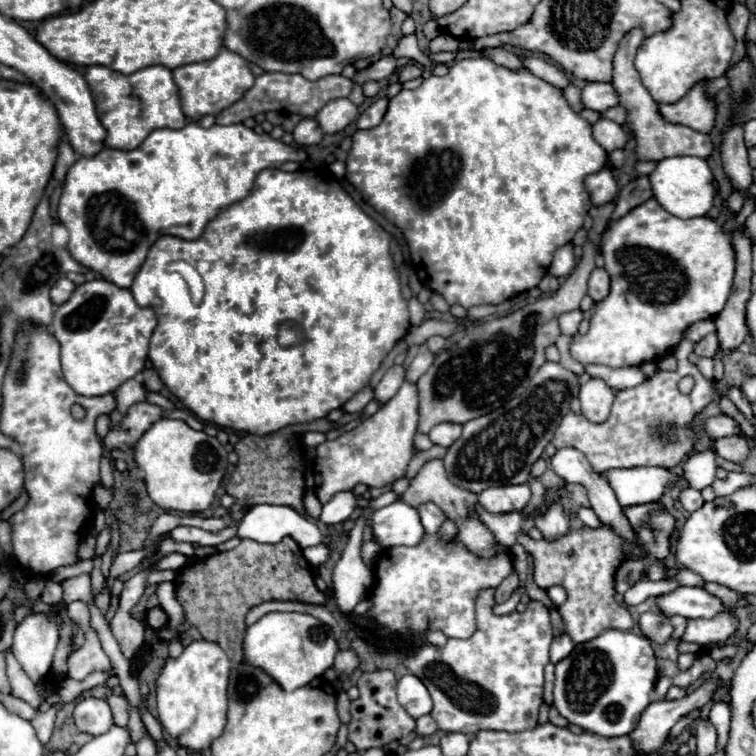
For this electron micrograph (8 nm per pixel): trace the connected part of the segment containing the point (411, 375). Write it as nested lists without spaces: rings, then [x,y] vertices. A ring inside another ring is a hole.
[[[422,344],[418,354],[416,354],[416,358],[412,360],[412,364],[406,370],[406,380],[408,382],[416,382],[432,366],[432,362],[434,362],[434,354],[428,350],[426,344]]]

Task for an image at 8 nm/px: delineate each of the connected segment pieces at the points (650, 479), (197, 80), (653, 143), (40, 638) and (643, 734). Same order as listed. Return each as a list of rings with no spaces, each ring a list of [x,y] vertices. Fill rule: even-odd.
[[[628,468],[628,470],[608,470],[606,480],[612,484],[620,504],[636,506],[656,502],[666,488],[682,480],[666,468]]]
[[[220,48],[218,56],[214,56],[212,60],[186,64],[174,68],[172,72],[174,72],[174,82],[180,88],[180,102],[188,120],[198,120],[206,114],[216,116],[230,104],[238,102],[244,96],[244,92],[254,84],[254,74],[250,72],[248,62],[240,54],[230,52],[228,48]]]
[[[632,28],[618,44],[618,50],[614,54],[612,60],[612,84],[616,88],[616,92],[620,92],[620,104],[624,104],[624,108],[628,108],[628,120],[626,124],[632,128],[634,136],[636,136],[636,156],[640,160],[662,160],[668,156],[700,156],[706,158],[712,154],[712,142],[708,138],[708,134],[696,132],[692,128],[686,126],[678,126],[678,124],[668,124],[662,120],[660,112],[658,112],[658,104],[654,102],[654,98],[650,96],[650,92],[642,86],[640,76],[634,68],[634,56],[640,48],[644,40],[644,32],[642,28]]]
[[[44,612],[28,614],[14,632],[12,654],[22,664],[32,682],[44,682],[52,668],[52,656],[58,644],[58,624]]]
[[[716,676],[706,678],[708,682],[700,684],[692,694],[688,694],[682,700],[656,700],[650,702],[644,712],[640,714],[638,726],[632,732],[634,746],[640,754],[652,754],[660,750],[660,746],[666,742],[670,728],[688,712],[702,708],[706,702],[712,700],[714,690],[718,686]]]

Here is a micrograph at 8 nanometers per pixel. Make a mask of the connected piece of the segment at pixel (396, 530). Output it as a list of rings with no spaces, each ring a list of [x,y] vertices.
[[[402,500],[374,510],[368,522],[372,526],[374,540],[378,540],[382,548],[416,546],[424,536],[424,528],[416,508],[404,504]]]

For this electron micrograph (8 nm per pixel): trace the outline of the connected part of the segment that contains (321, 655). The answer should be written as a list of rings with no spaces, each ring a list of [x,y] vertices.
[[[270,612],[246,628],[244,634],[244,662],[264,670],[286,692],[306,686],[310,680],[322,676],[338,652],[332,630],[310,614],[298,612]]]

